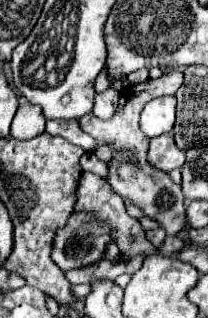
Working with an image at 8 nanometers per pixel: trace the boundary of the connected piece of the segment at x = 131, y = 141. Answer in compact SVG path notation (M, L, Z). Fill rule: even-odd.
M172 70L158 80L148 80L148 82L136 84L136 86L128 86L120 94L120 104L118 104L116 116L112 116L110 120L100 120L94 114L86 114L86 116L80 118L80 128L84 128L84 132L88 132L90 136L96 136L96 138L106 138L112 144L112 148L120 148L126 156L126 162L122 162L116 170L118 174L114 178L110 178L112 190L116 194L120 194L122 198L132 200L136 206L142 208L142 212L146 216L150 216L152 220L162 224L168 236L176 236L186 226L184 194L182 194L180 186L174 184L166 172L160 172L160 170L152 168L150 164L146 164L148 136L140 130L138 116L140 116L140 112L142 112L142 108L146 106L148 100L154 100L158 96L174 96L176 90L182 86L182 80L184 80L182 72Z

